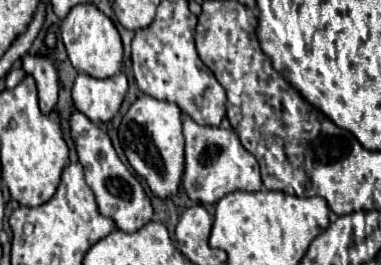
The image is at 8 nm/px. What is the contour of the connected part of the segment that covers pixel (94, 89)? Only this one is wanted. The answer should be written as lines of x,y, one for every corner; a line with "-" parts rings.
123,72
97,80
87,74
79,74
73,84
75,108
93,122
109,122
127,94
127,76

